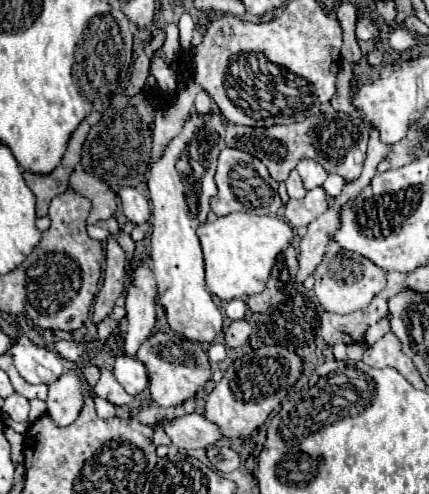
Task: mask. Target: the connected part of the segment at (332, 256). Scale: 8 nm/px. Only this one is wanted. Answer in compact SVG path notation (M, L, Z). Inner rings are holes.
M348 250L328 252L324 260L320 262L320 266L316 268L314 278L316 278L314 294L320 306L334 314L350 314L350 312L362 310L386 286L386 272L382 268L366 260L364 256L356 252L348 252Z

